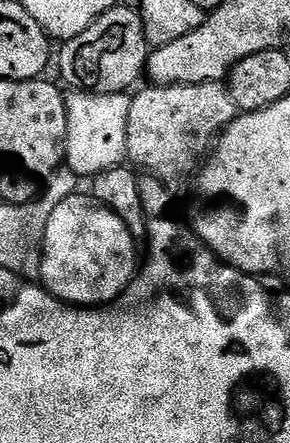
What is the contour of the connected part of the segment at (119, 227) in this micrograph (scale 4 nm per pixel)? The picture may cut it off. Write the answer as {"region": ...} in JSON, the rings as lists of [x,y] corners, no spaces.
{"region":[[[77,192],[66,200],[62,200],[62,204],[58,204],[58,208],[54,208],[54,216],[50,216],[50,224],[46,224],[46,232],[44,233],[44,252],[40,259],[40,278],[48,293],[54,295],[55,298],[59,298],[62,302],[81,308],[103,308],[109,302],[116,301],[123,294],[125,288],[132,283],[132,279],[138,270],[138,258],[136,262],[136,246],[138,246],[138,242],[137,239],[133,238],[132,233],[128,231],[126,223],[118,215],[107,210],[105,206],[100,205],[99,202],[91,197],[85,196],[83,198],[82,194]]]}

